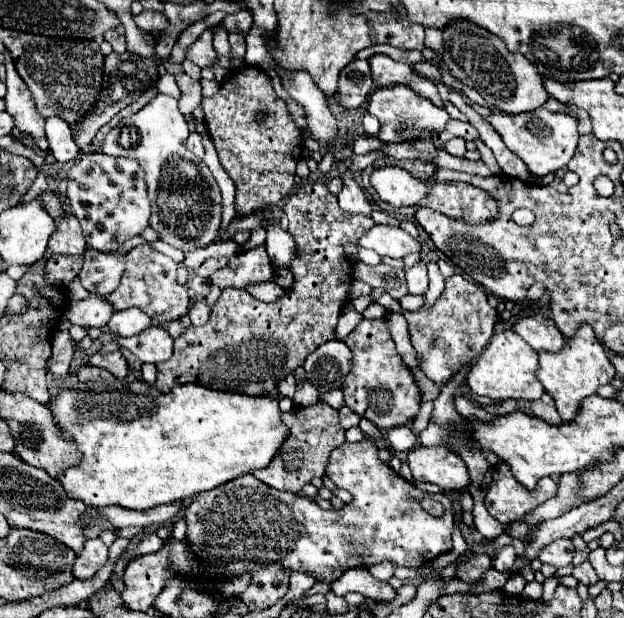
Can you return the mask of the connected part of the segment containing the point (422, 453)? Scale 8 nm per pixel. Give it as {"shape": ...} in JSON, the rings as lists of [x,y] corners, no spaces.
{"shape":[[[419,446],[411,450],[409,466],[415,480],[437,484],[443,490],[465,490],[471,484],[461,456],[445,446]]]}

